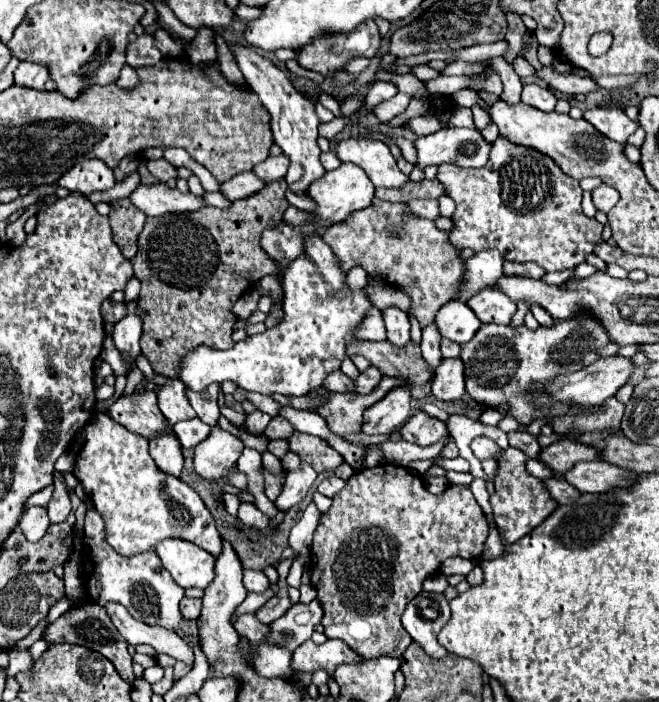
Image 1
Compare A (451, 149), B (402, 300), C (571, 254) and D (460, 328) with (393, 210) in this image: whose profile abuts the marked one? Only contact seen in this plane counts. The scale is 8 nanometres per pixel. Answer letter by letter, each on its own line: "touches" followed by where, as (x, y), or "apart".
A: apart
B: touches (405, 293)
C: touches (451, 244)
D: touches (441, 306)

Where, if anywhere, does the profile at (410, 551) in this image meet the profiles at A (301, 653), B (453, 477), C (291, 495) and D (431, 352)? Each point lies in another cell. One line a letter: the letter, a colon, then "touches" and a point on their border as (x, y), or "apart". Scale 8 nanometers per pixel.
A: touches (348, 646)
B: touches (459, 484)
C: apart
D: apart

